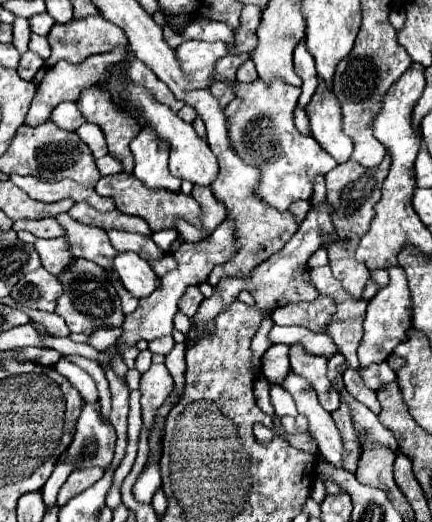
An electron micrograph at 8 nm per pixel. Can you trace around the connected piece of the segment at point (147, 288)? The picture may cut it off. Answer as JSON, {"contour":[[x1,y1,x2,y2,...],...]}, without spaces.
{"contour":[[120,253,114,259,114,271,132,297,142,299,160,287,160,279,154,275,148,261,144,261,136,253]]}

